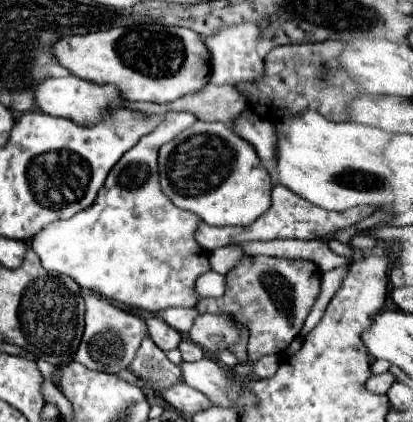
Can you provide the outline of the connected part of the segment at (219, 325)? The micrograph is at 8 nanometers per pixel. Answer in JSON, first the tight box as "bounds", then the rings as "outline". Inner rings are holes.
{"bounds":[189,314,239,353],"outline":[[[200,314],[189,331],[189,337],[207,353],[215,353],[217,349],[227,349],[239,341],[237,327],[239,323],[227,315]]]}

